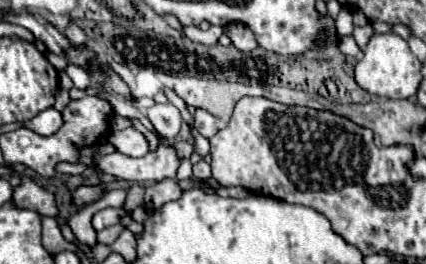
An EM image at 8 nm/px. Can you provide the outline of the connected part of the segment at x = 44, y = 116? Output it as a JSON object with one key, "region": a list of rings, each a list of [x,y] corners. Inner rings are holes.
{"region":[[[49,107],[35,115],[33,119],[29,119],[27,123],[23,123],[23,127],[35,131],[37,135],[53,135],[61,127],[61,123],[63,123],[61,113],[55,107]]]}

